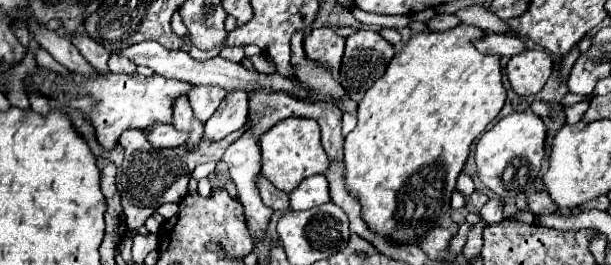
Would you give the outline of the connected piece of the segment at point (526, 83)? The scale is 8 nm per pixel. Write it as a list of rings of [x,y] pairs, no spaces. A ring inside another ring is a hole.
[[[524,51],[514,55],[506,67],[512,89],[526,97],[538,93],[552,73],[552,59],[546,51]]]

